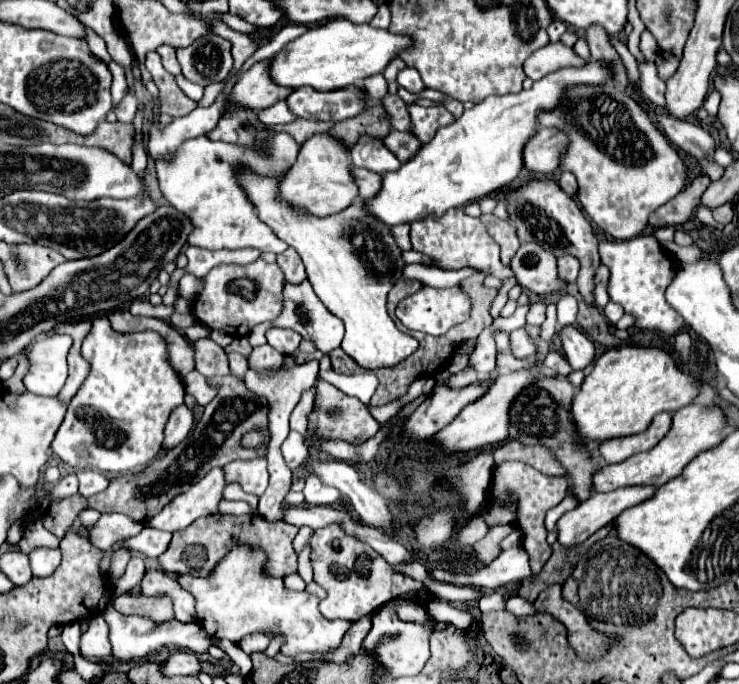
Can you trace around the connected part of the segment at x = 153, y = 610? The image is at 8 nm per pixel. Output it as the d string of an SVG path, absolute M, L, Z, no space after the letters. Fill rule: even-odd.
M123 595L119 597L119 601L123 599L123 613L125 615L141 615L141 617L149 617L155 625L161 625L165 621L169 621L173 617L173 601L171 597L147 597L147 595Z

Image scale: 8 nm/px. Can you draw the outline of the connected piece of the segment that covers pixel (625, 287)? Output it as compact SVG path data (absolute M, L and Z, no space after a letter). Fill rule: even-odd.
M637 235L627 241L603 241L599 245L599 253L601 253L603 265L607 265L611 271L609 297L611 297L611 301L619 303L625 309L625 313L629 313L635 319L635 327L649 329L649 331L661 331L665 335L677 335L683 329L685 319L665 301L665 289L675 279L675 271L679 269L679 265L653 235Z

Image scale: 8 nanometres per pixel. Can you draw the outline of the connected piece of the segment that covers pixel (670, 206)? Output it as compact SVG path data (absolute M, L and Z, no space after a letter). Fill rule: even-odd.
M707 175L695 177L693 183L689 187L685 187L677 197L673 197L667 205L663 205L655 213L651 213L649 227L659 229L659 227L667 227L667 225L673 225L673 227L683 225L691 217L691 211L699 203L699 197L701 197L703 189L707 189L709 183L711 183L711 179Z

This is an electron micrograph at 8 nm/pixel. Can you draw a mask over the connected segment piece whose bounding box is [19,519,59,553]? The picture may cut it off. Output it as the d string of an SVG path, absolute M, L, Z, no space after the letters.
M39 519L29 521L25 525L23 539L19 541L19 549L23 549L23 553L31 553L31 549L37 549L37 547L59 547L59 539L47 529L43 529Z

